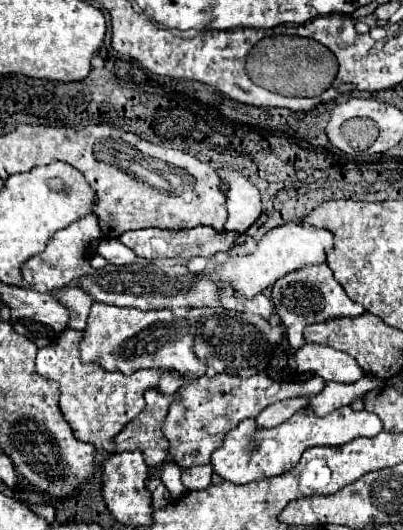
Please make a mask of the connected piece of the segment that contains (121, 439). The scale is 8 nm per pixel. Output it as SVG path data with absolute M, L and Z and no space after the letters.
M146 389L146 407L144 411L132 419L116 437L116 451L136 451L140 449L144 453L144 461L150 469L158 469L168 461L168 439L162 433L164 419L168 415L168 405L174 399L166 399L164 395L158 395L154 389Z

